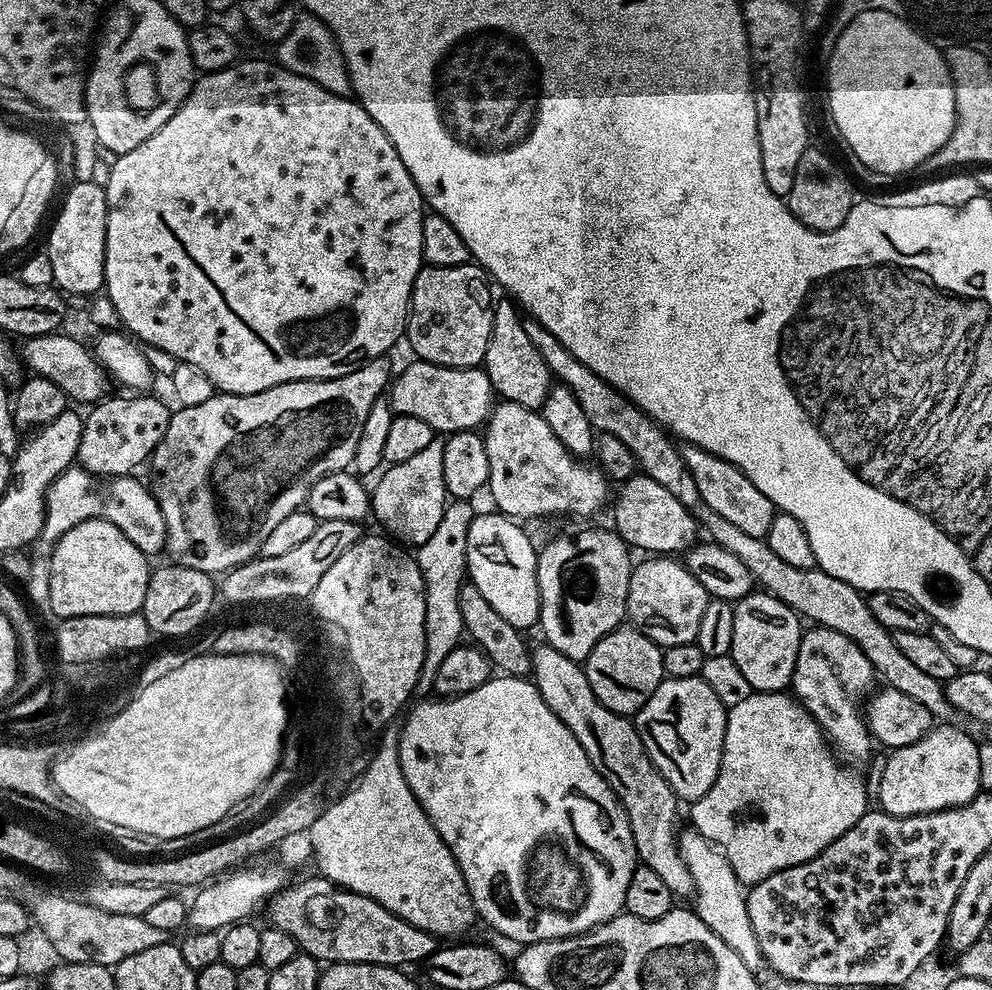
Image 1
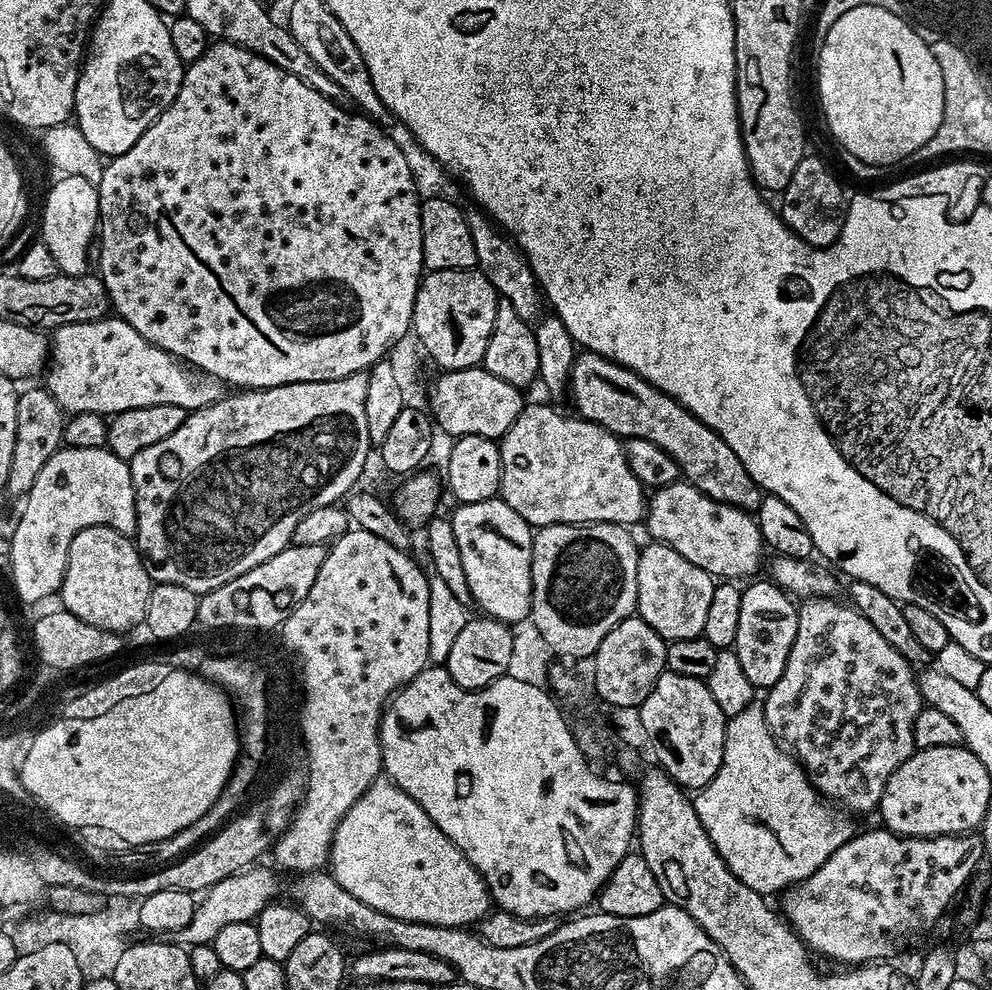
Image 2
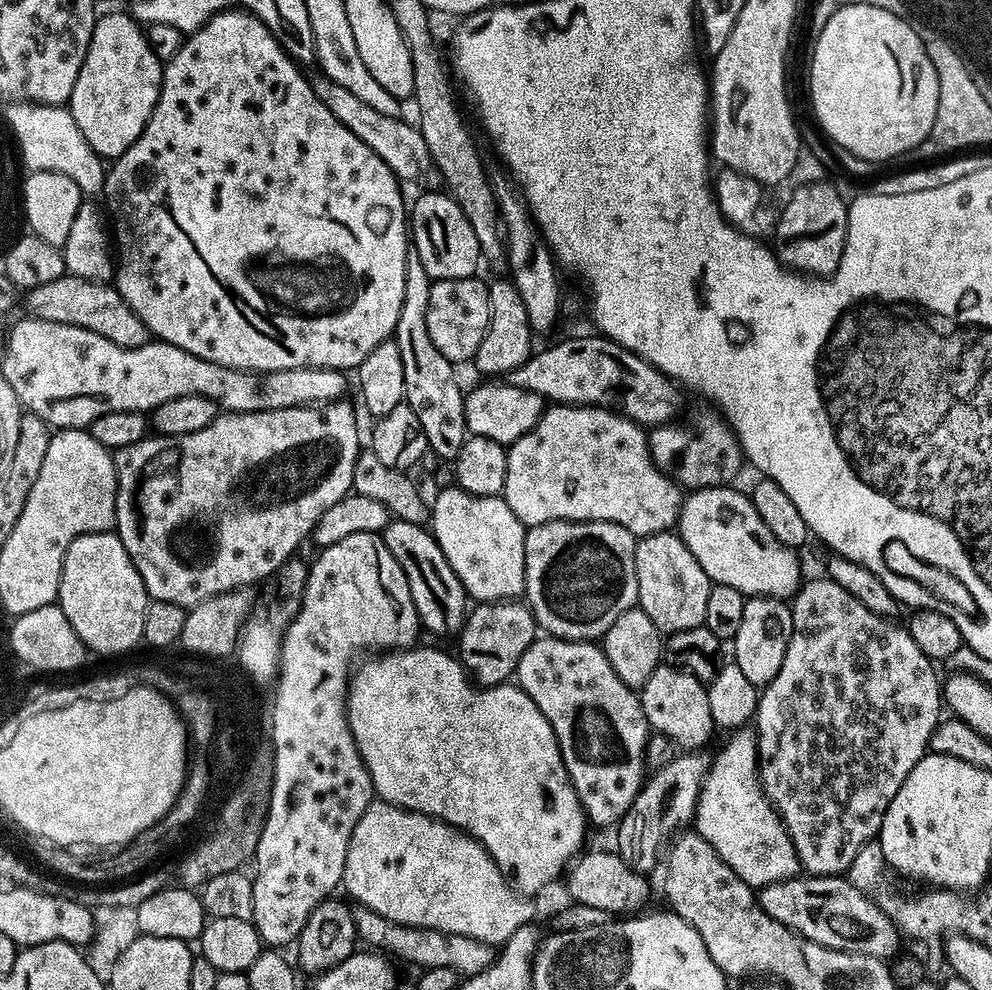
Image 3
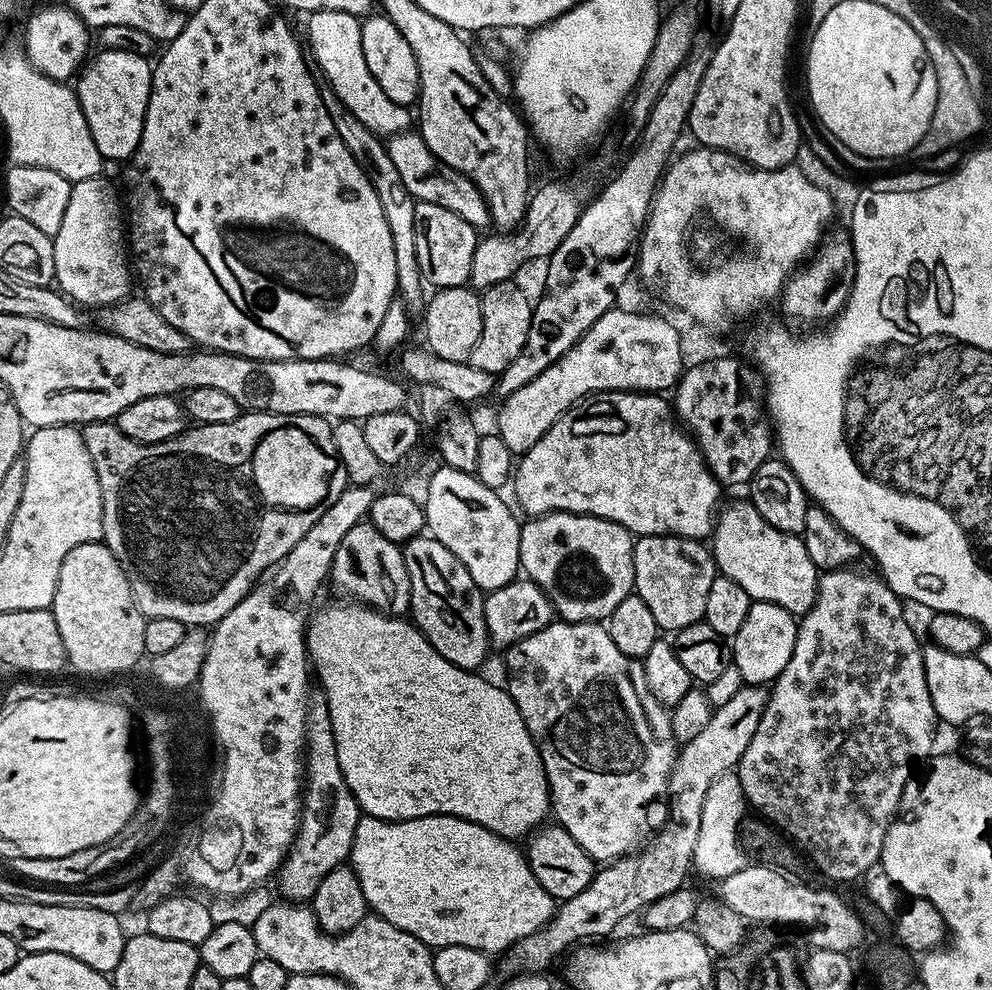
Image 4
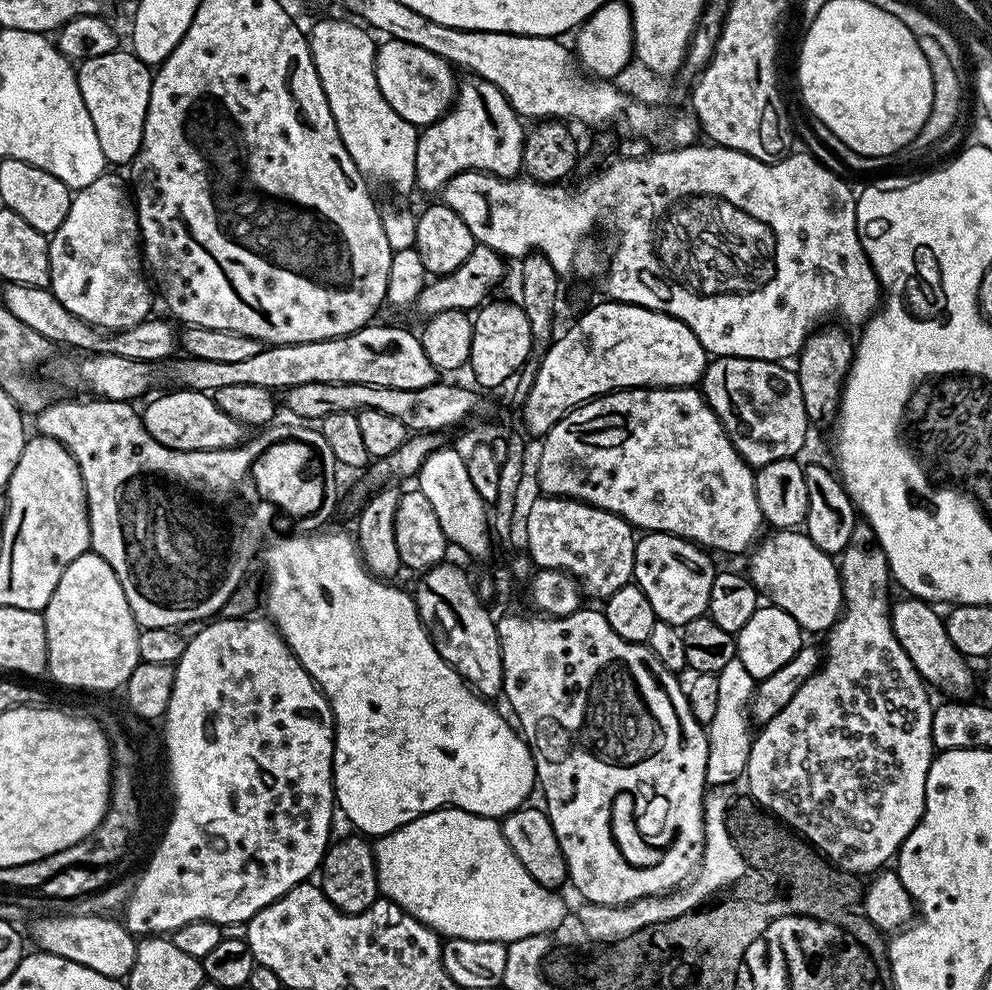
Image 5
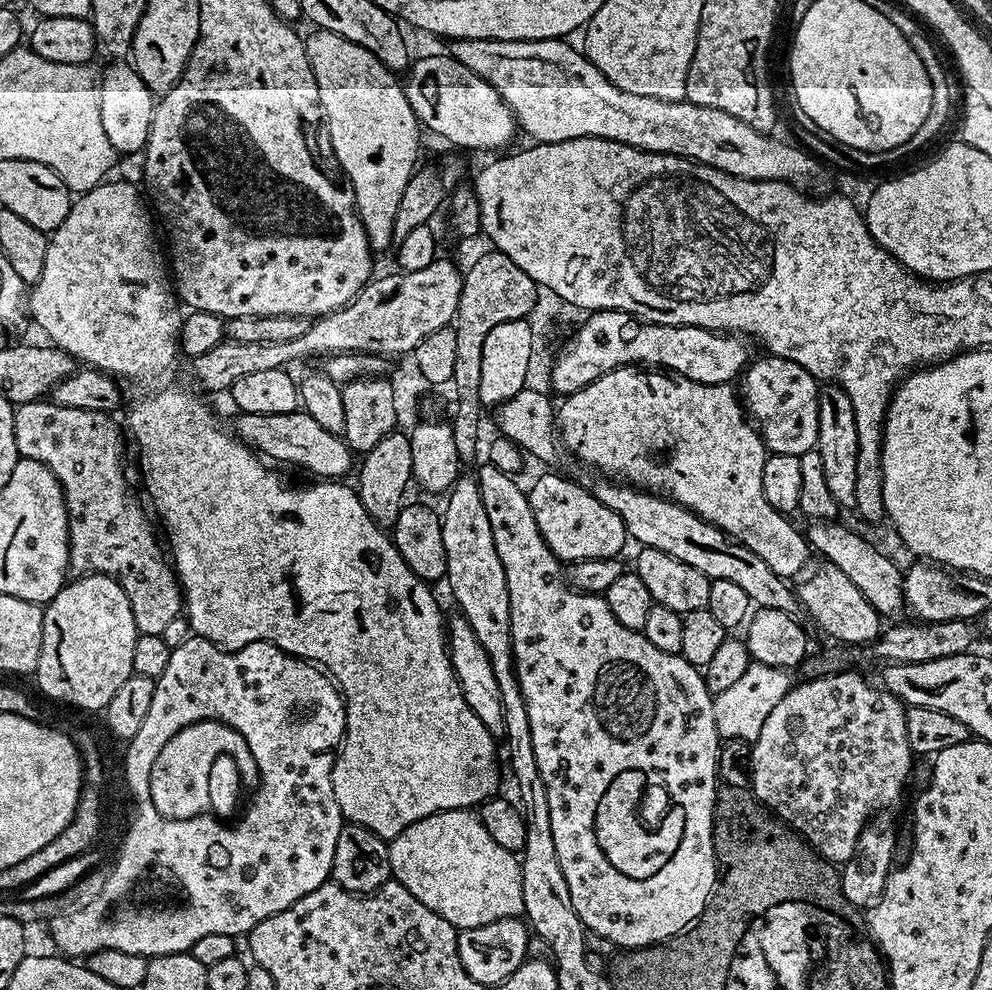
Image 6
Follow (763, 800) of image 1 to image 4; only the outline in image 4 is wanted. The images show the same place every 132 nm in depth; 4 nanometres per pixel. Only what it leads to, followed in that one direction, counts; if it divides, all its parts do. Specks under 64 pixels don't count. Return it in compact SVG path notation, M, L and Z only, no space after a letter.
M735 771L722 774L706 790L706 802L702 802L702 826L698 826L698 834L692 851L692 863L695 871L709 876L713 882L724 880L730 874L734 874L739 868L745 867L746 857L740 846L740 824L746 818L746 801L742 782Z

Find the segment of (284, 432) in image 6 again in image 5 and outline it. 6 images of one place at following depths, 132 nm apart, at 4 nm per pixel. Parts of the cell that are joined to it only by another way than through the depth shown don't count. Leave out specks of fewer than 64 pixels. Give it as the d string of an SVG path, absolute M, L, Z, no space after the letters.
M177 388L161 391L148 402L142 408L146 430L154 442L162 442L162 446L170 450L222 450L243 444L246 439L245 424L218 410L215 399L209 393Z

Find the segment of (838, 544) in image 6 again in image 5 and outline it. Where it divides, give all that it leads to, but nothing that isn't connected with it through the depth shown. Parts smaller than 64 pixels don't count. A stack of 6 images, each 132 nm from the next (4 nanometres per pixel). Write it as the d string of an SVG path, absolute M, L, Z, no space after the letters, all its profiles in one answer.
M915 598L896 600L892 605L892 629L902 642L902 650L914 662L914 670L923 678L925 684L933 689L941 688L948 698L968 698L972 692L972 668L967 659L950 642L946 634L944 616L936 613L937 609L929 601Z

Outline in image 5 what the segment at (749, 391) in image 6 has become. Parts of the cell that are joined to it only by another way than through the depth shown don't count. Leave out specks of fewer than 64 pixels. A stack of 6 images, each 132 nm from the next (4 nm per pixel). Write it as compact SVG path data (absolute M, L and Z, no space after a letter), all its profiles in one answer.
M718 356L708 361L702 381L704 400L712 407L714 414L722 422L734 450L753 470L770 462L791 460L799 457L804 443L808 440L810 421L806 406L802 402L802 386L791 367L774 360L755 360L754 358L734 358Z

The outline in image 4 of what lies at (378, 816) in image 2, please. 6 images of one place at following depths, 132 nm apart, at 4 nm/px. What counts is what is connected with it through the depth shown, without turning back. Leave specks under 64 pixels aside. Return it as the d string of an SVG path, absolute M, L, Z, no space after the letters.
M361 815L356 827L356 837L352 843L350 866L358 874L358 882L362 882L362 894L366 894L369 909L378 910L378 915L386 918L386 922L396 924L398 930L412 932L414 938L425 941L429 948L435 950L446 946L470 946L485 950L493 950L492 948L508 950L522 938L545 928L558 907L557 901L553 900L550 894L546 894L546 890L542 890L538 878L534 878L528 865L527 855L521 849L519 852L516 847L517 845L513 841L507 840L506 837L494 834L474 822L463 820L457 816L423 816L413 820L379 820L373 816Z

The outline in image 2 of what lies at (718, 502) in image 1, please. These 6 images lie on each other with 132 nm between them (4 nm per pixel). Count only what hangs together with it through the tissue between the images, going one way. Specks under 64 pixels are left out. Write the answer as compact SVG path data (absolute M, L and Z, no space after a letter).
M581 351L572 366L568 386L580 419L594 422L621 438L646 438L654 442L654 446L674 458L687 483L718 502L745 510L760 507L762 489L750 478L738 454L706 422L694 418L690 410L647 384L634 370L626 370L626 366L593 352Z

